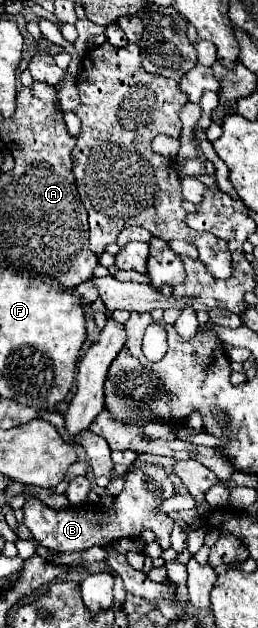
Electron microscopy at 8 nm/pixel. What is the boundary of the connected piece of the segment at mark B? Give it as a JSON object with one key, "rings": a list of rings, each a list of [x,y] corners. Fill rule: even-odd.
{"rings":[[[142,465],[136,469],[130,469],[124,479],[124,489],[118,497],[114,497],[114,511],[105,511],[93,505],[82,507],[66,507],[66,509],[52,509],[40,499],[26,499],[22,511],[24,511],[24,525],[30,529],[32,537],[38,545],[60,551],[60,553],[72,553],[72,551],[84,551],[88,547],[100,545],[100,543],[112,543],[122,537],[138,537],[140,531],[150,529],[156,533],[156,541],[162,549],[170,547],[170,531],[172,531],[172,519],[168,519],[166,513],[156,513],[156,507],[174,495],[174,485],[168,477],[168,473],[160,465]]]}

